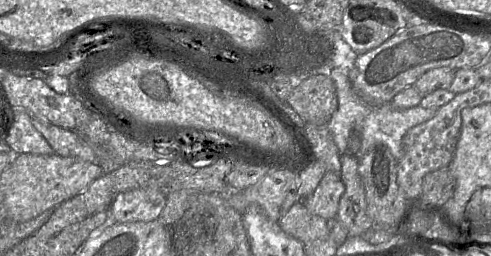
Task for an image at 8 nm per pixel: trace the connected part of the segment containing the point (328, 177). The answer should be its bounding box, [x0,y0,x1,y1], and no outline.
[305,171,344,219]

